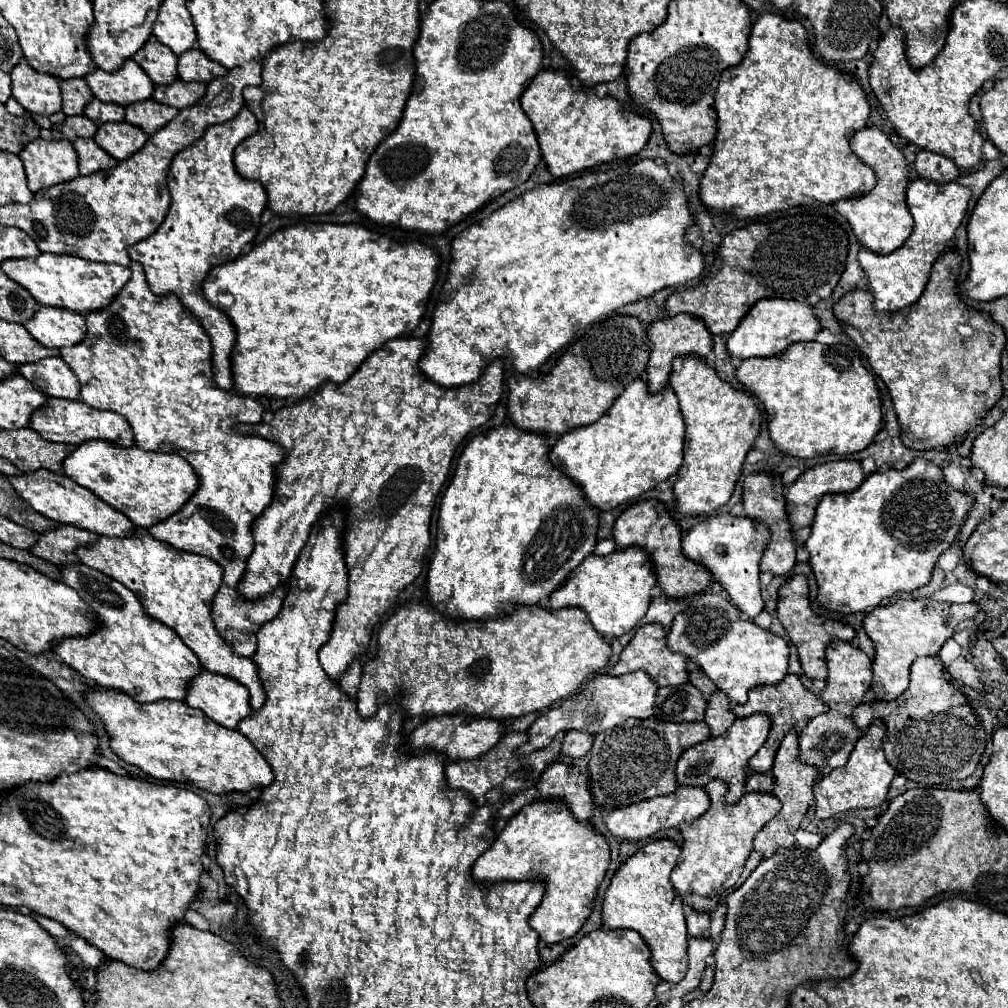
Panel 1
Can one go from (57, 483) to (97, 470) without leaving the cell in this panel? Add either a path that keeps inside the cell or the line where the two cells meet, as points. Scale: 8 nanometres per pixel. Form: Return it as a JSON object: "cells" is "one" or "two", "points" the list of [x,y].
{"cells":"two","points":[[63,473],[76,484],[89,488],[100,500],[104,500],[112,508],[122,512],[135,526]]}

